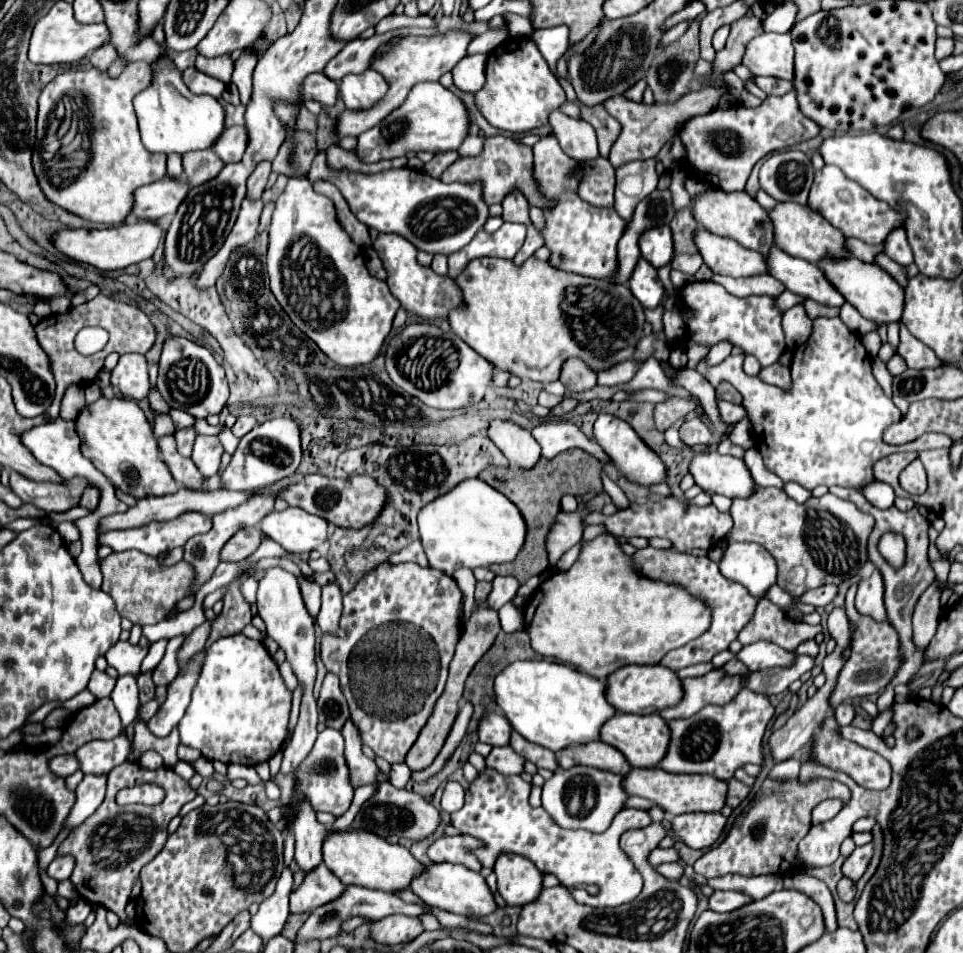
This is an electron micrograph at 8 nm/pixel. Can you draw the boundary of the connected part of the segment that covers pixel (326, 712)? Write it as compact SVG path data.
M327 672L325 680L323 680L317 706L319 706L319 722L327 724L329 728L341 730L345 720L349 718L349 706L339 688L339 680L331 672Z

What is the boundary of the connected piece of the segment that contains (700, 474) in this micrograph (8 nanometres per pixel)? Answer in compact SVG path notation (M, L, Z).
M717 450L697 452L689 462L689 472L697 486L729 498L751 496L755 486L743 460L721 456Z

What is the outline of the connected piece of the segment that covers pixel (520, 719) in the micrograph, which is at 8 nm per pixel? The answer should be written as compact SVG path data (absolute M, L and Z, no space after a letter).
M513 662L495 676L495 702L511 728L533 744L561 752L567 744L585 744L599 738L599 728L615 708L605 700L605 682L559 662Z

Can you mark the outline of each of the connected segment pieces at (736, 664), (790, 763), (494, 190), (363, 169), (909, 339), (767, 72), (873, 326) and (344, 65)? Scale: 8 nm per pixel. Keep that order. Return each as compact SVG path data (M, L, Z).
M733 658L733 660L729 660L727 664L723 664L721 666L721 670L725 672L725 674L729 674L729 676L741 676L741 678L747 678L747 674L749 674L749 670L747 670L747 666L743 664L743 662L739 662L737 658Z
M789 758L787 762L777 762L769 774L771 778L777 778L777 780L789 780L789 778L797 778L799 776L799 758Z
M485 136L483 140L483 150L479 156L471 156L471 158L457 158L443 174L441 174L443 182L481 182L483 184L483 200L491 206L491 204L501 204L503 198L513 192L515 188L525 192L525 198L531 202L531 206L537 208L551 208L557 202L549 200L547 196L541 194L537 180L533 178L533 154L529 146L519 144L513 138L507 136Z
M337 144L329 146L327 150L327 166L331 170L347 170L347 172L361 172L361 174L377 174L383 170L391 170L391 168L403 168L407 166L408 159L406 156L395 158L395 160L383 160L379 164L363 164L359 162L359 158L355 156L353 150L343 150Z
M901 324L899 330L897 354L907 362L907 368L923 370L923 368L937 368L941 364L941 360L935 356L935 352L931 352L931 348L927 348L923 342L911 336L905 324Z
M763 32L745 48L743 64L753 76L779 76L793 80L793 44L789 34Z
M843 304L839 316L841 316L841 320L843 320L853 332L857 332L859 336L863 336L863 334L867 334L867 332L879 330L879 324L877 324L877 322L863 318L851 304Z
M399 28L399 30L385 32L385 34L375 34L375 36L369 38L369 40L355 38L355 40L351 40L351 42L347 42L347 46L339 52L339 56L335 56L333 60L329 60L329 64L327 64L327 68L323 70L323 74L325 74L327 78L331 78L333 82L339 84L343 76L367 70L373 52L375 52L381 44L393 40L395 36L419 36L419 34L425 34L425 32L419 30L419 28Z

